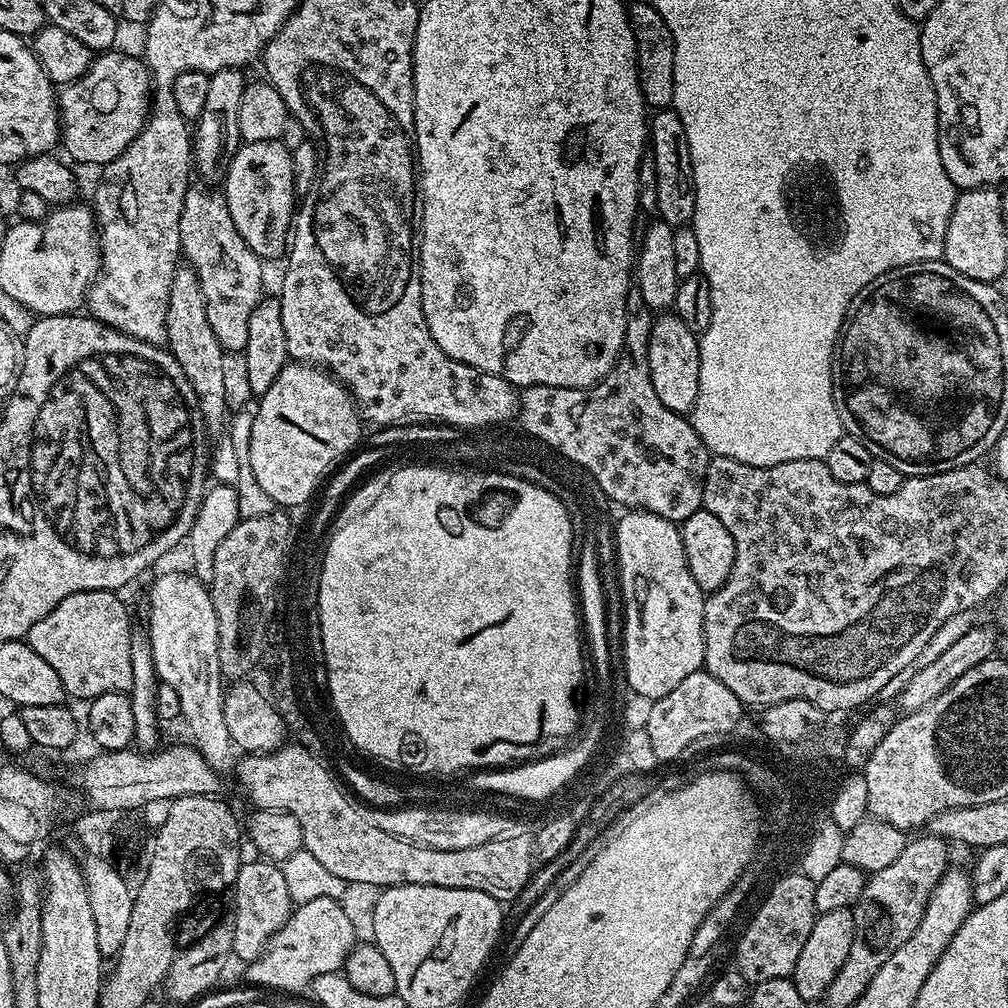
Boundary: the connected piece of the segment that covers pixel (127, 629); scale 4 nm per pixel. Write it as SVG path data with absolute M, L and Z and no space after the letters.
M86 590L62 598L46 618L34 622L26 643L58 674L65 693L76 700L90 702L111 692L131 693L134 670L130 670L132 620L128 608L116 592Z

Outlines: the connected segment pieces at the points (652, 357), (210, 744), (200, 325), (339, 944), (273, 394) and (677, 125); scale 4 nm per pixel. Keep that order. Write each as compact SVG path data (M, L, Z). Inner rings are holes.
M660 314L655 319L651 321L652 329L648 339L650 382L654 382L654 390L662 406L681 414L691 413L698 398L700 342L697 333L686 330L686 322L674 314Z
M164 572L152 584L148 592L148 633L146 639L156 667L159 683L174 686L178 690L180 716L192 731L191 743L200 749L208 765L218 774L231 773L238 763L238 752L226 730L224 717L224 689L218 683L216 666L216 625L213 619L214 602L211 601L209 585L198 577L184 572Z
M190 266L177 267L172 275L170 302L166 306L166 347L178 366L182 366L182 374L190 378L190 386L194 386L194 394L204 415L205 429L209 433L219 433L225 427L226 417L230 412L230 405L226 402L226 389L222 383L222 358L226 350L210 330L200 283L196 278L196 271Z
M322 897L297 904L292 909L292 915L270 938L264 953L247 965L248 984L261 989L281 988L288 992L284 994L299 993L296 991L307 989L314 978L331 972L339 973L357 943L355 930L346 918L339 899Z
M299 362L285 364L274 378L274 386L259 397L257 404L250 433L254 478L258 478L273 505L296 508L311 498L316 487L321 487L324 471L339 456L347 457L357 447L362 417L351 392L331 372Z
M661 108L651 113L650 153L657 171L659 219L673 226L687 225L694 214L696 187L692 177L690 146L686 142L686 126L682 126L682 118L678 118L672 108Z

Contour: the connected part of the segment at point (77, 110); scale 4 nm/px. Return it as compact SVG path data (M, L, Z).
M105 50L95 57L92 65L72 84L63 85L58 92L60 110L60 131L62 148L68 151L69 161L77 160L80 164L97 164L103 166L110 163L138 134L144 129L144 123L150 115L150 77L148 65L139 55L131 56L128 52Z

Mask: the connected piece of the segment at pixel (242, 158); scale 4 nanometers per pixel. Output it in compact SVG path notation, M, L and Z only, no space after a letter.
M280 140L241 143L239 147L233 154L232 161L230 156L223 173L222 191L228 203L230 218L242 242L255 256L265 261L272 260L275 256L283 257L290 240L294 213L298 208L294 172L291 169L292 153Z

